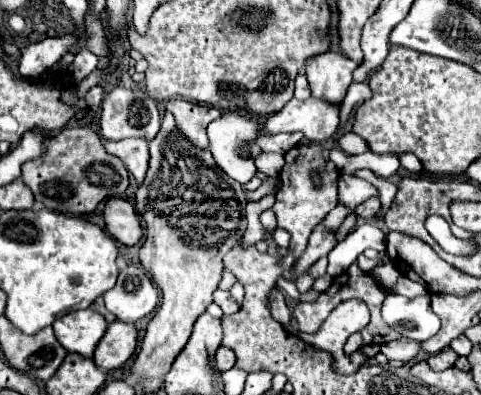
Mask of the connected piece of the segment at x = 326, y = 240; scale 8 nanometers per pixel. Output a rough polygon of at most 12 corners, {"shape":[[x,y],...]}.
{"shape":[[314,227],[294,275],[308,271],[312,263],[334,249],[336,231]]}

